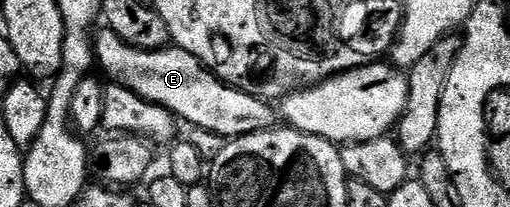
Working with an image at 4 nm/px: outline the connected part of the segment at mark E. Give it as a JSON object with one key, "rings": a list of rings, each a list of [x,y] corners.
{"rings":[[[103,29],[101,33],[94,38],[94,56],[97,65],[102,65],[103,72],[110,77],[109,81],[136,92],[146,102],[155,102],[169,110],[175,119],[227,140],[238,138],[241,134],[275,129],[276,110],[270,107],[273,105],[269,101],[222,82],[187,50],[173,44],[161,50],[141,50],[116,36],[116,32]]]}

